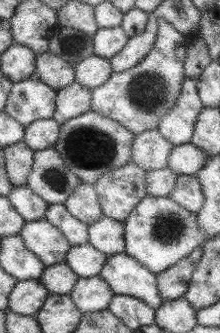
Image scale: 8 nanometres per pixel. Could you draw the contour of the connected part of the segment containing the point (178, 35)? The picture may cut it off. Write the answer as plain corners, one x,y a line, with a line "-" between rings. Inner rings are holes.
161,20
156,44
148,56
130,70
113,71
108,82
93,89
93,110
121,122
135,135
158,129
164,115
176,104
188,77
185,60
191,41
173,24

